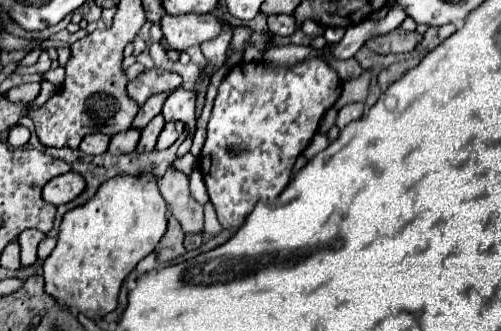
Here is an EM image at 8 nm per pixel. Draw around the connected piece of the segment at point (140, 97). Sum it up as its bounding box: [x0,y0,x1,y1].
[128,68,182,106]

